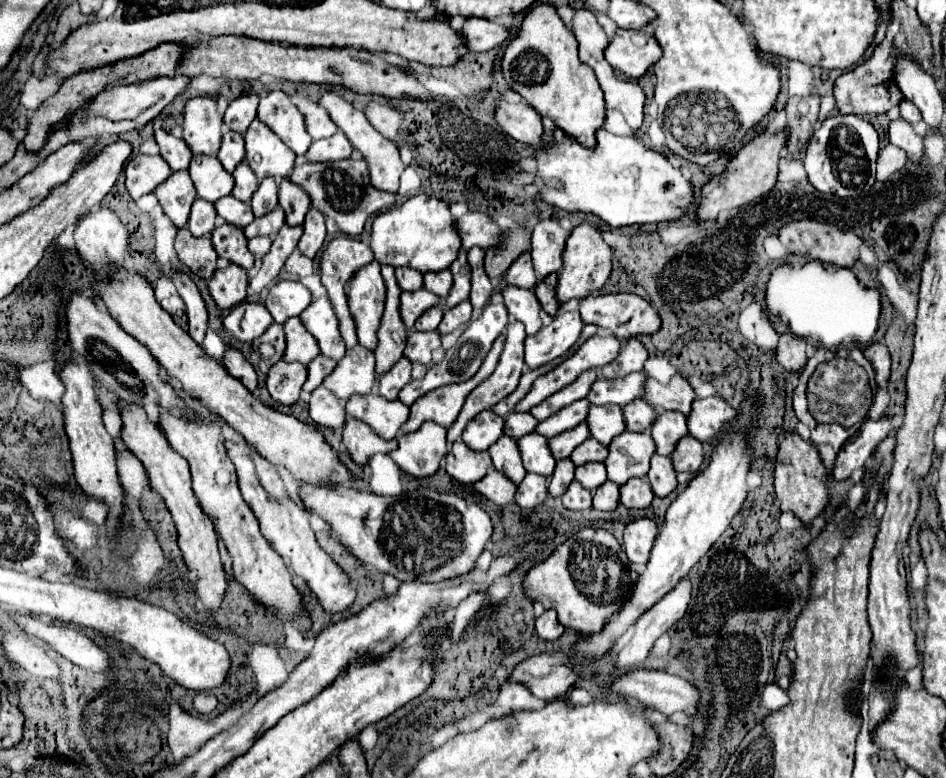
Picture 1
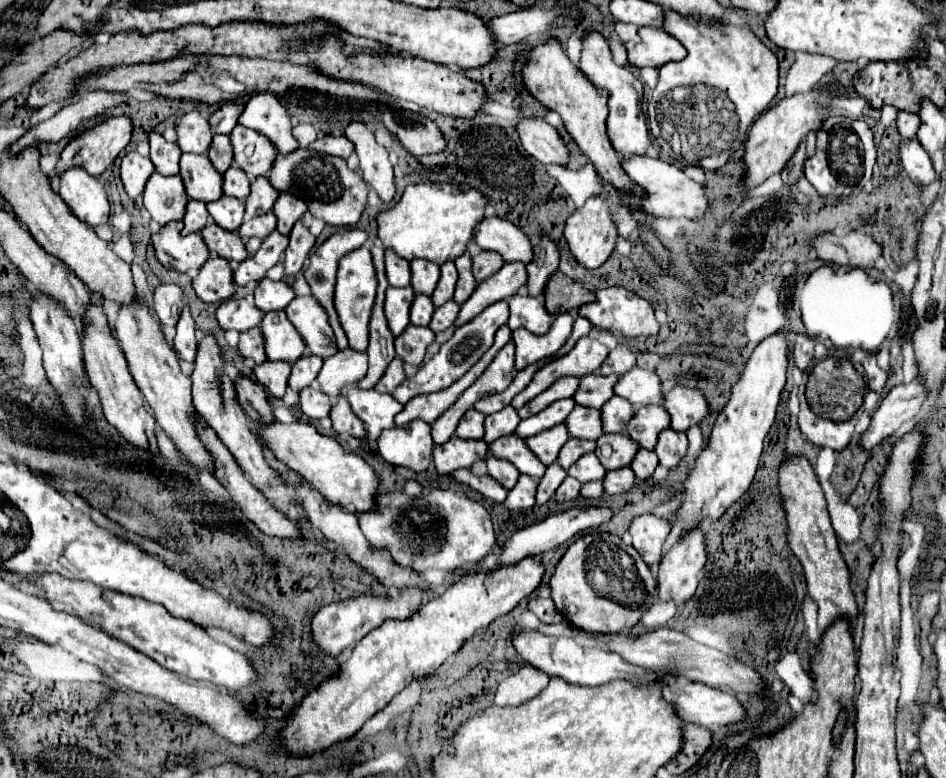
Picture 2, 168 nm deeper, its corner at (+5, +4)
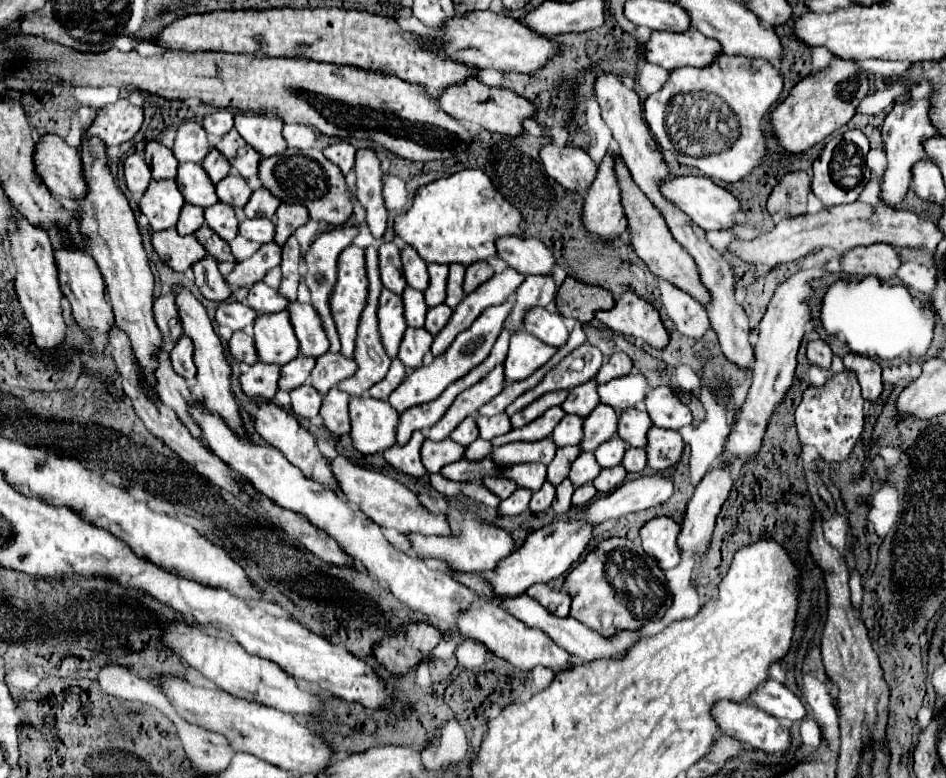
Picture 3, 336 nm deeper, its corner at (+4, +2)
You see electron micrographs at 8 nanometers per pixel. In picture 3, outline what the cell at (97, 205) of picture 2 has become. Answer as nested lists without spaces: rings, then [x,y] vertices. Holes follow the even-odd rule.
[[[48,134],[36,142],[36,172],[52,194],[62,198],[84,196],[84,174],[80,174],[80,154],[62,138]]]

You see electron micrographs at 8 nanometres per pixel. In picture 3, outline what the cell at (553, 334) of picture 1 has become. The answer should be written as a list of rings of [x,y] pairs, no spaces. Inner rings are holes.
[[[518,330],[510,338],[510,350],[504,360],[504,374],[508,382],[524,380],[542,364],[546,364],[558,352],[556,346],[546,346],[538,338],[532,338],[526,330]]]

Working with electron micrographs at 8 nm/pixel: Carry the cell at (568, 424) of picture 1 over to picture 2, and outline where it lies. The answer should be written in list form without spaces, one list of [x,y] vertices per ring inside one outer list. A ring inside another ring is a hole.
[[[571,398],[553,402],[551,406],[541,410],[539,414],[535,414],[535,416],[531,416],[527,420],[521,420],[521,424],[515,430],[515,436],[531,438],[531,436],[535,436],[535,434],[539,434],[543,430],[549,430],[549,428],[561,424],[567,418],[567,414],[571,412],[573,406],[575,406],[575,402]]]

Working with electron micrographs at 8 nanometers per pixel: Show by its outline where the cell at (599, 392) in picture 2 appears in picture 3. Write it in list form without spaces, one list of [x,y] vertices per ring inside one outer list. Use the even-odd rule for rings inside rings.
[[[596,378],[588,380],[588,382],[580,384],[580,386],[574,386],[574,388],[570,390],[568,398],[566,398],[564,404],[562,404],[564,412],[568,412],[568,414],[578,414],[578,416],[586,418],[586,416],[598,406],[598,402],[600,402],[600,396],[596,394],[596,386],[598,386]]]

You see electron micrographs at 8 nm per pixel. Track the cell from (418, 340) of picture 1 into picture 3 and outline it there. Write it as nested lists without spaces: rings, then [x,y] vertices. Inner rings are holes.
[[[408,328],[404,332],[398,358],[402,360],[404,366],[418,368],[422,364],[424,354],[430,352],[432,340],[434,338],[432,338],[432,334],[428,334],[428,330],[424,330],[424,328]]]

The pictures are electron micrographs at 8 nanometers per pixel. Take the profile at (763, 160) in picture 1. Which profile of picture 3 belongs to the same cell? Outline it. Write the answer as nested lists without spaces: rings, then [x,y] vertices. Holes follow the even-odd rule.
[[[832,58],[828,70],[800,80],[792,88],[788,98],[772,110],[770,114],[772,134],[788,154],[802,154],[814,144],[822,142],[834,130],[844,126],[854,116],[854,110],[866,96],[866,90],[868,78],[862,70],[854,66],[854,62]]]

